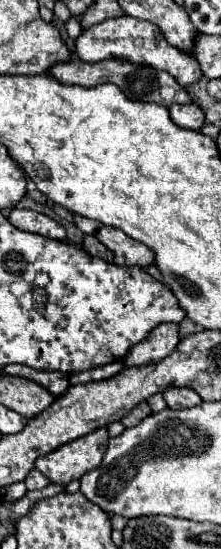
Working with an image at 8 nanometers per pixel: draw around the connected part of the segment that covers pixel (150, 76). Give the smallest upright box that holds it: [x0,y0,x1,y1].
[49,59,193,105]

